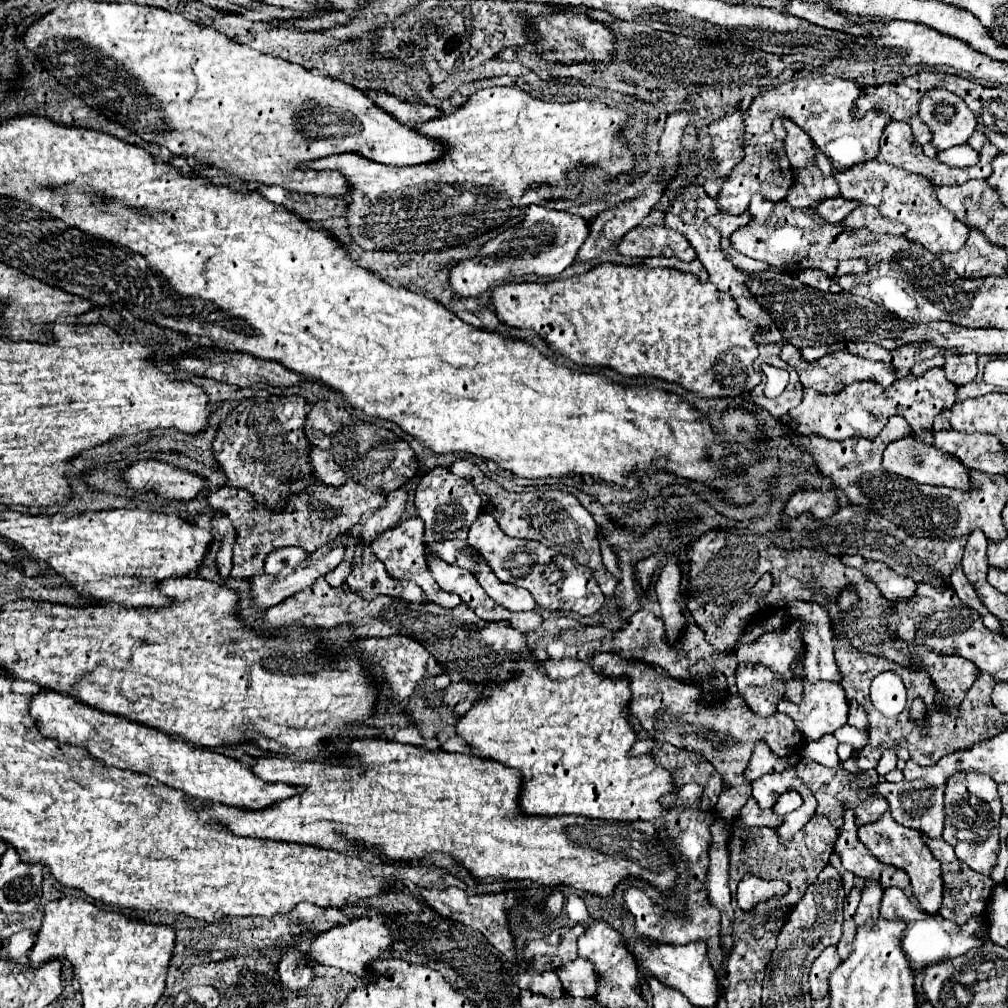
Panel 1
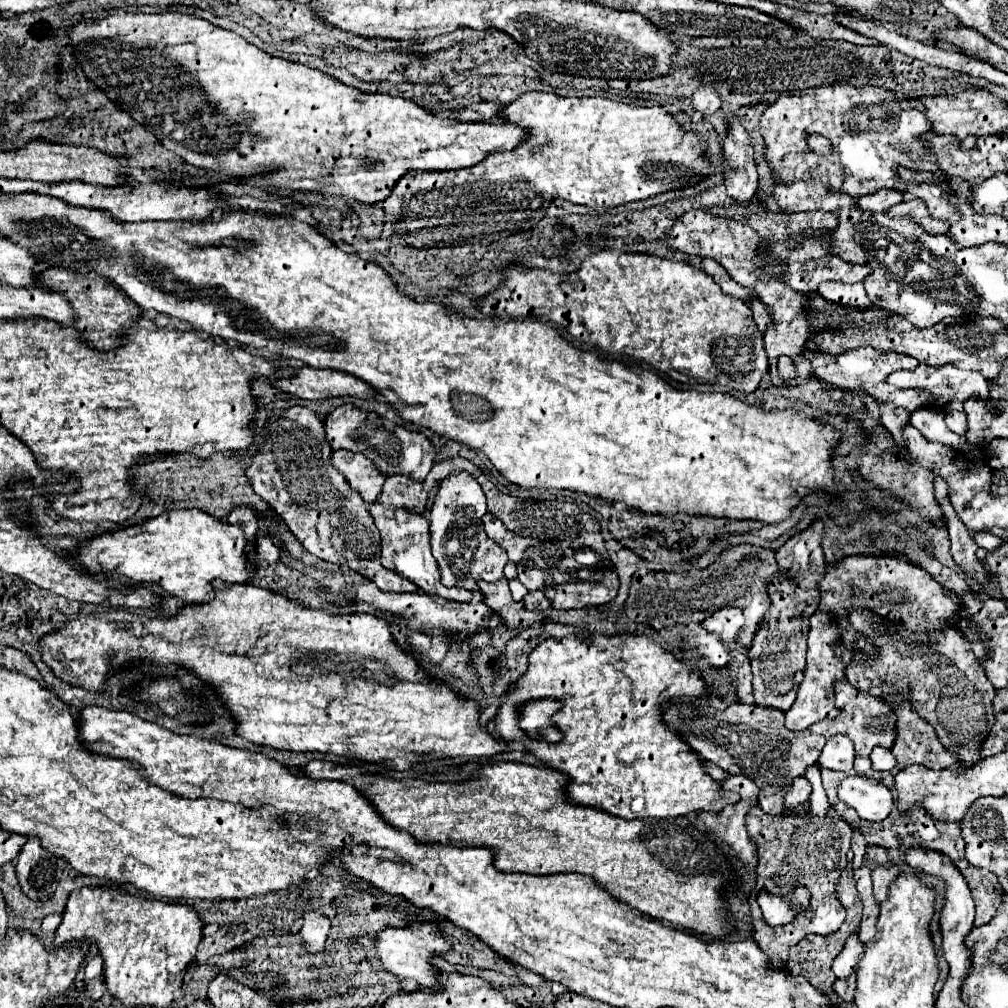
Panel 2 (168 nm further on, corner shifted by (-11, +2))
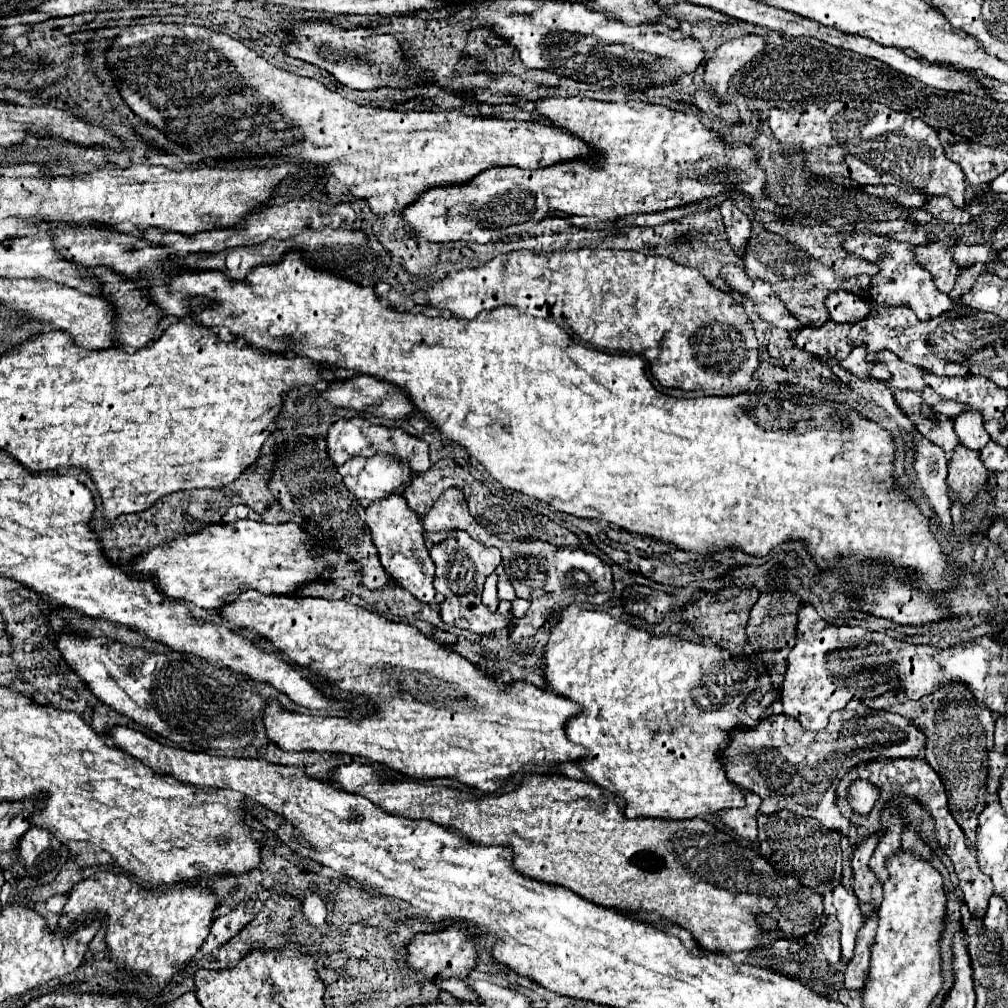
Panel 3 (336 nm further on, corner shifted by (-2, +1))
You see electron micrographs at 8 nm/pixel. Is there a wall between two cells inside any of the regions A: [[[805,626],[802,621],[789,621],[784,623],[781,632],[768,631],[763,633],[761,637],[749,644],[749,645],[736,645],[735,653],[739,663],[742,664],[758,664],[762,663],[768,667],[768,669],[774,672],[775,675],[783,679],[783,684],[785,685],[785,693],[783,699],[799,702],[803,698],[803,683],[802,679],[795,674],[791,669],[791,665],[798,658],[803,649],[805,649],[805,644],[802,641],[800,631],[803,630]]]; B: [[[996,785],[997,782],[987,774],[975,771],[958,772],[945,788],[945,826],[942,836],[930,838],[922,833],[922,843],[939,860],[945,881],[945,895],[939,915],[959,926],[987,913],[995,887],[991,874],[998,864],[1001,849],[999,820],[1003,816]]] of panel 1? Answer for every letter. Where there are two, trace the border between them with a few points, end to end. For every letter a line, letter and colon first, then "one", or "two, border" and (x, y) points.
A: one
B: two, border (941, 836), (953, 849), (954, 854), (970, 868), (990, 876)

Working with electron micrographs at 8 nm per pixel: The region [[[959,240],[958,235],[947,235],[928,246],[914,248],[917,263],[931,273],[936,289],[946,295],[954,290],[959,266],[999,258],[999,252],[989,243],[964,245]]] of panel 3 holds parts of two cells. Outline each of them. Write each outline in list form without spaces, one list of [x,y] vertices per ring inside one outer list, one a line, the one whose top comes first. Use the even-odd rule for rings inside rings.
[[[947,235],[945,239],[934,241],[928,246],[914,248],[917,263],[931,273],[936,289],[946,295],[954,290],[960,272],[951,252],[951,247],[957,245],[959,240],[958,235]]]
[[[958,242],[957,245],[951,247],[953,259],[956,264],[963,266],[966,264],[975,264],[977,262],[989,262],[999,258],[999,252],[995,251],[989,243],[979,245],[964,245]]]

